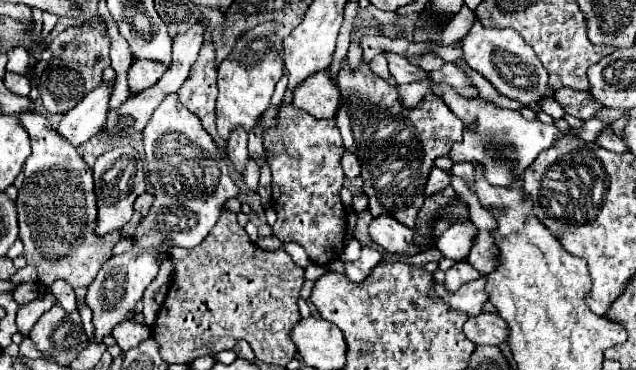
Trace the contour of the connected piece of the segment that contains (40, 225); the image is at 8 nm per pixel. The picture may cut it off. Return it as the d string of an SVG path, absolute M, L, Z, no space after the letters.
M38 112L20 114L20 122L32 138L32 154L24 164L24 184L16 200L24 258L38 268L38 280L44 286L50 286L58 278L68 280L72 288L90 286L100 266L112 256L114 244L120 242L120 232L112 232L104 238L94 234L94 180L90 166L86 166L78 150L52 130L50 122Z

